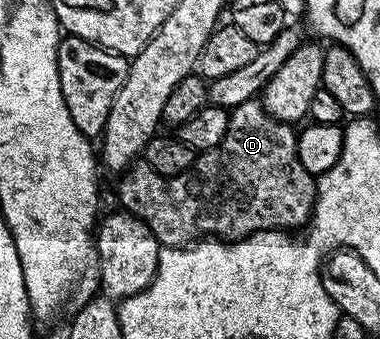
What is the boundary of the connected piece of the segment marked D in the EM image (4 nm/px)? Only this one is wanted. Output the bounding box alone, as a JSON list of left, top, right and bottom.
[119,99,316,248]

